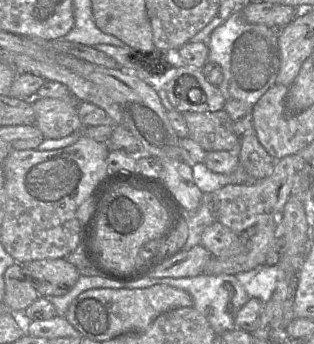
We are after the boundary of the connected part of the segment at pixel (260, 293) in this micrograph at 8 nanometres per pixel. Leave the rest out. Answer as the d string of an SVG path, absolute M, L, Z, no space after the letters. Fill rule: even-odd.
M263 264L255 267L253 270L240 272L235 276L249 297L258 298L264 304L271 299L276 289L279 266L267 266Z

